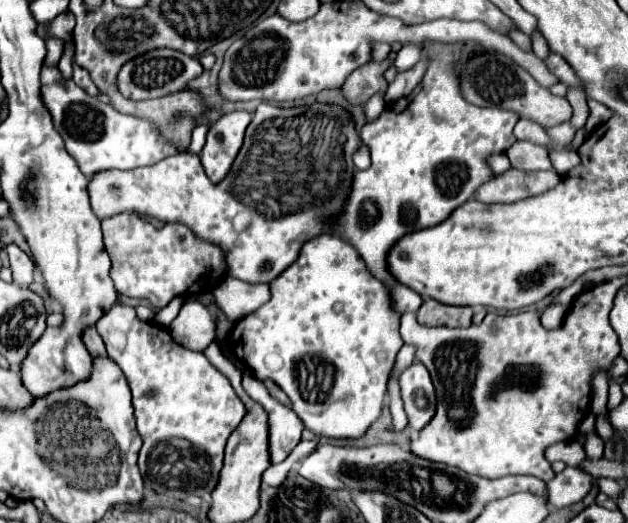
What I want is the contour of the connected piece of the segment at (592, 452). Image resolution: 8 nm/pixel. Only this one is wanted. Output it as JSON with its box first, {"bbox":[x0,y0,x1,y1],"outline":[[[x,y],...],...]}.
{"bbox":[584,430,604,459],"outline":[[[594,430],[586,437],[586,442],[584,444],[584,450],[586,457],[589,459],[597,459],[603,455],[604,442],[599,437],[597,432]]]}

